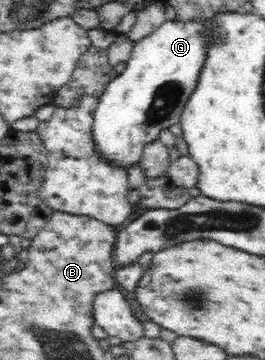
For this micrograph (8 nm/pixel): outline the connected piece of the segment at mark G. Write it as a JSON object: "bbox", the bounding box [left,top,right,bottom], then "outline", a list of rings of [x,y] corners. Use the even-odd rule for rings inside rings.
{"bbox":[93,21,206,169],"outline":[[[165,21],[151,35],[134,42],[129,61],[114,74],[111,81],[97,96],[97,107],[93,110],[94,154],[107,165],[121,169],[140,166],[145,149],[159,140],[161,131],[181,122],[182,112],[191,93],[196,88],[198,73],[206,56],[206,40],[201,34],[205,21]]]}

